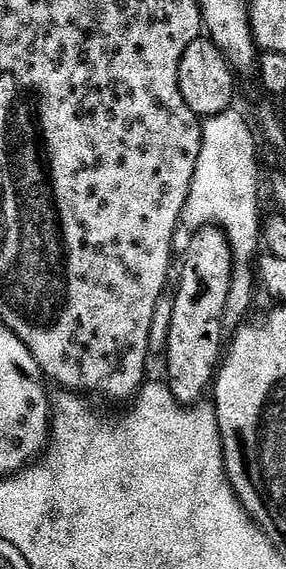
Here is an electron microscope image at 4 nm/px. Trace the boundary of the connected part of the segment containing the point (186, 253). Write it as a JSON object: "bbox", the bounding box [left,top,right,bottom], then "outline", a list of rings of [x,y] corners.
{"bbox":[165,223,232,405],"outline":[[[215,223],[196,228],[191,232],[187,231],[187,234],[182,235],[178,236],[173,245],[174,260],[177,267],[181,266],[181,275],[169,319],[165,357],[168,385],[176,400],[186,405],[195,404],[204,398],[204,392],[208,386],[209,388],[212,386],[223,357],[225,338],[222,333],[222,319],[231,285],[232,251],[226,233]]]}

